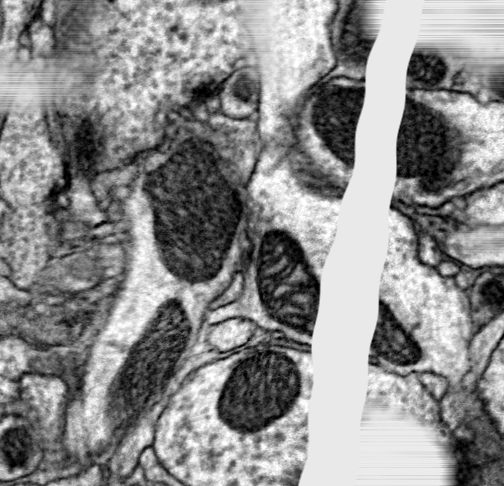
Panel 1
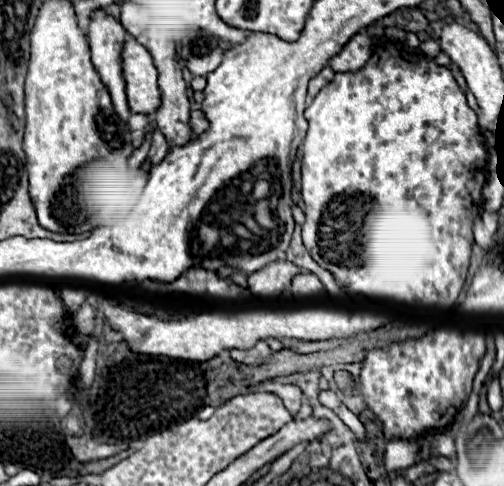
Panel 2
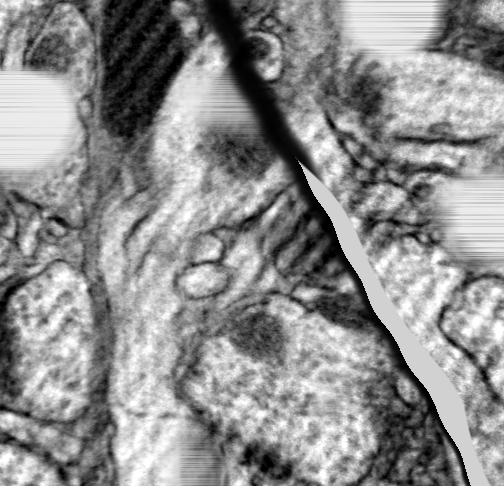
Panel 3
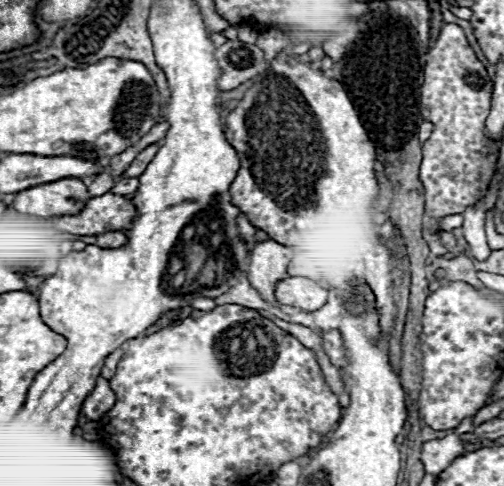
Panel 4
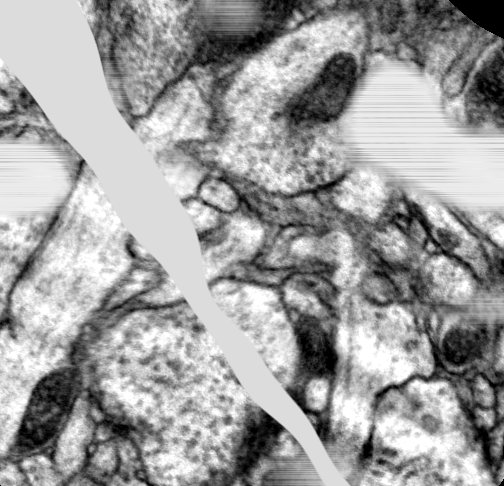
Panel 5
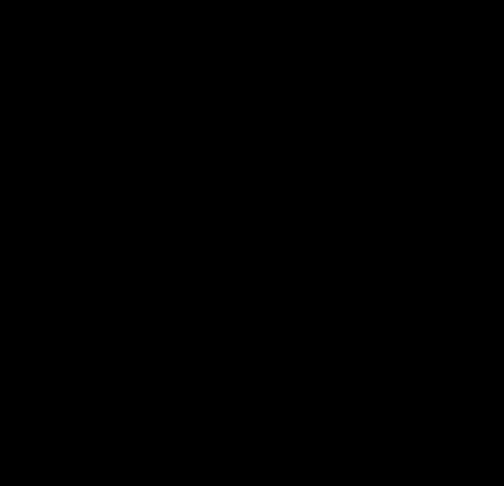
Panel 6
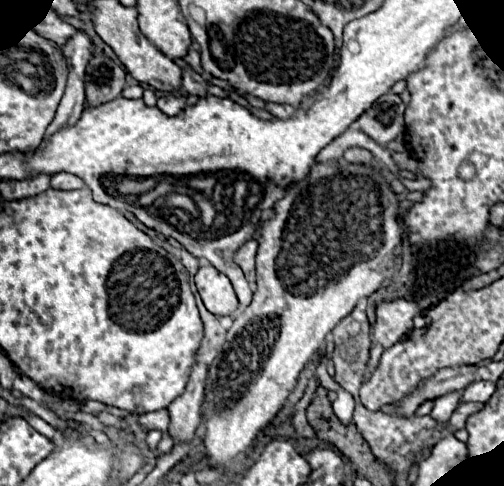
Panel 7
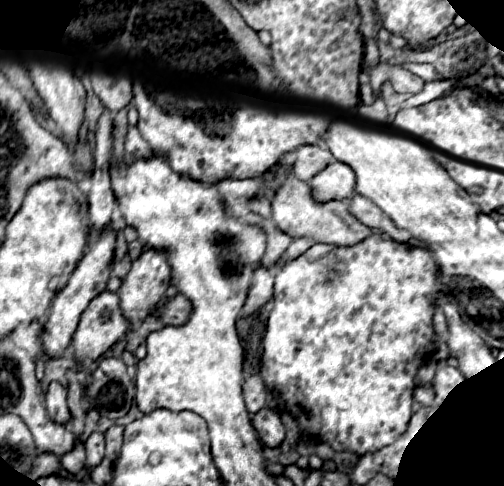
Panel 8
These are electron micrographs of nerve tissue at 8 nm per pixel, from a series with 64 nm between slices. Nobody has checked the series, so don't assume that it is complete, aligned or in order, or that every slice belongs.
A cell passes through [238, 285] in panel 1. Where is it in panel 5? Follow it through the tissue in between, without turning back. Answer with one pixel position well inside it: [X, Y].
[231, 249]

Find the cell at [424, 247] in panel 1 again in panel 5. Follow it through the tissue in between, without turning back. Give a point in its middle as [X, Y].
[376, 289]

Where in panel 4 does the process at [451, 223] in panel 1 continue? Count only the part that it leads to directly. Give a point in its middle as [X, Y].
[128, 186]

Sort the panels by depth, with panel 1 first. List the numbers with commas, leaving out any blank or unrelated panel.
1, 7, 2, 4, 3, 8, 5

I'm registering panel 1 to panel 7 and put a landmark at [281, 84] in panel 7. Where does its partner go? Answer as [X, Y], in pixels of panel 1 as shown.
[332, 150]

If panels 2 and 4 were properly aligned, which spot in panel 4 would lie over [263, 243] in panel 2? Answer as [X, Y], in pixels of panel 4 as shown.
[230, 264]

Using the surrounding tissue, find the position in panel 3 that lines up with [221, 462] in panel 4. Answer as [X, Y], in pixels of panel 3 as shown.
[293, 446]

